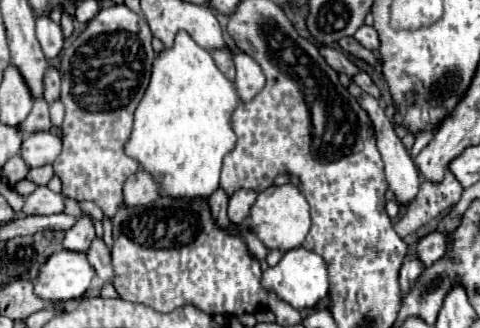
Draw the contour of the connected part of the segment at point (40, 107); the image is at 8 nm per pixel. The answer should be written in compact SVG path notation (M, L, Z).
M35 99L33 111L21 123L21 129L25 129L25 131L49 131L51 127L53 125L51 125L51 117L49 117L49 103L45 99Z

